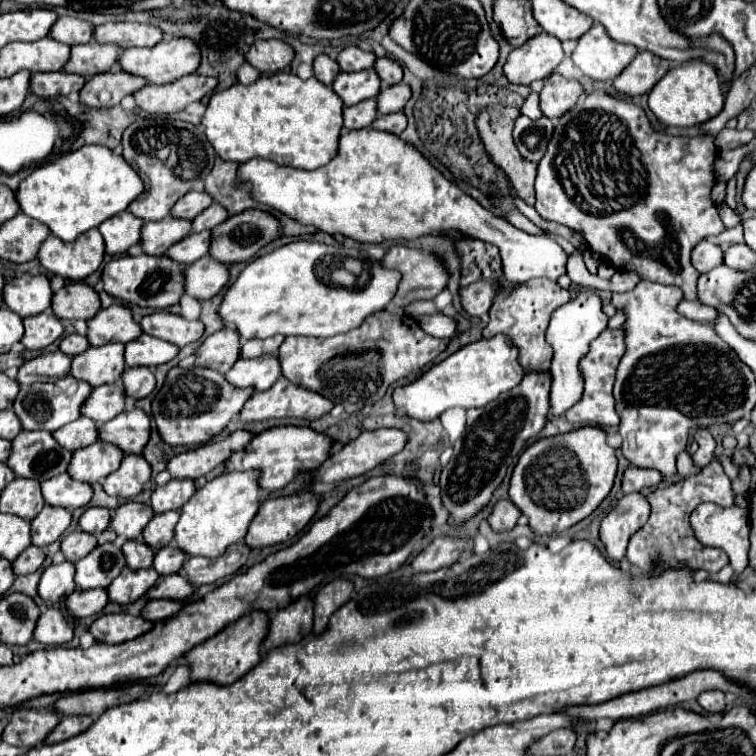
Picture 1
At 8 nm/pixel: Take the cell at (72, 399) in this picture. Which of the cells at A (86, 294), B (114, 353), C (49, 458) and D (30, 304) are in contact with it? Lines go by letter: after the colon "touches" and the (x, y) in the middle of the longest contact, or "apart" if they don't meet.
A: apart
B: touches (81, 380)
C: touches (38, 430)
D: apart

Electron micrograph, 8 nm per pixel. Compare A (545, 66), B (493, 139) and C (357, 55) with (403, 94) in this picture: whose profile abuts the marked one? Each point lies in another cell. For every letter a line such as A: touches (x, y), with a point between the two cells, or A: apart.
A: apart
B: apart
C: apart

